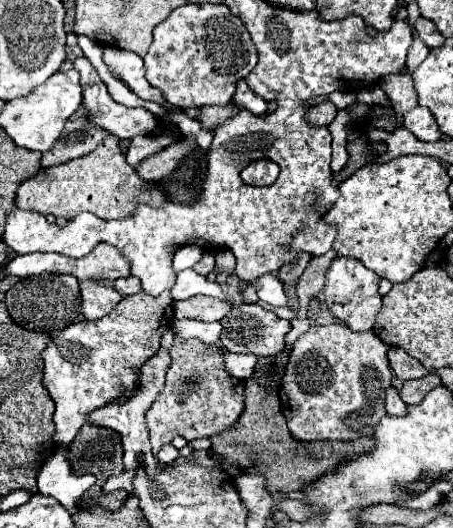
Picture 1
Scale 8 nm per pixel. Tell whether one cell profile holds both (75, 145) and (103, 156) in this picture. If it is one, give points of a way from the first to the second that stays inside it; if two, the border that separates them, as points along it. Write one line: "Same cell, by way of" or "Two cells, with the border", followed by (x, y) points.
Two cells, with the border (42, 168), (52, 168), (53, 166), (59, 166), (59, 164), (82, 158), (95, 151), (95, 148), (109, 135)

